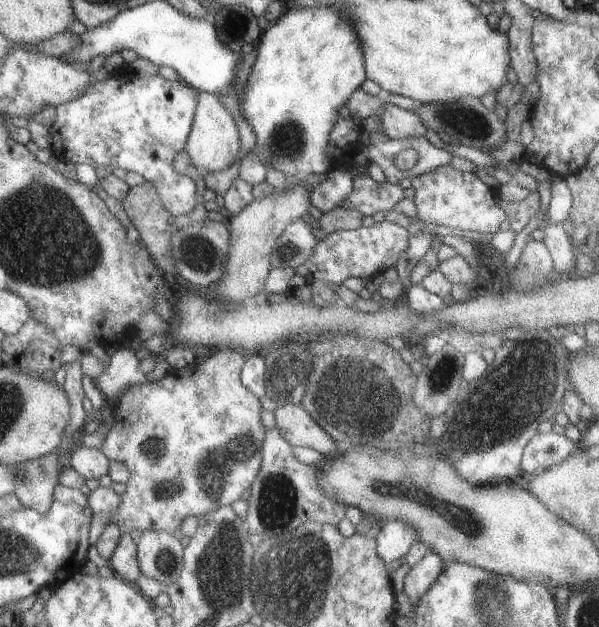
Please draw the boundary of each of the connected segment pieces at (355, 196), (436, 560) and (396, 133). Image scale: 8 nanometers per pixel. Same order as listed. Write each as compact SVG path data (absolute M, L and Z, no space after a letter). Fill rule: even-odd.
M359 168L363 173L360 175L353 175L353 189L342 207L348 207L352 210L361 212L364 216L372 216L375 212L392 211L395 204L403 197L403 189L399 184L392 184L384 181L383 183L376 183L367 172L367 169Z
M430 552L418 564L411 567L410 572L405 576L403 591L408 596L412 607L420 602L420 599L436 582L437 576L440 576L445 565L440 556Z
M384 101L384 110L379 114L383 131L391 139L425 137L425 124L414 111L404 110L399 106Z

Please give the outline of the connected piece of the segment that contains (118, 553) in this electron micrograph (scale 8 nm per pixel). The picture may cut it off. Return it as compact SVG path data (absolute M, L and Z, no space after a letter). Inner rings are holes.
M123 533L112 556L108 559L111 570L126 582L135 583L141 576L136 558L137 544L130 534Z

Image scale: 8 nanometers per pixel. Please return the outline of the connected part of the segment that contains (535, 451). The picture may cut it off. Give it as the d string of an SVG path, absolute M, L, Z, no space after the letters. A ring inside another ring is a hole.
M554 432L536 434L525 446L520 470L524 476L532 476L538 470L560 464L576 446L571 439Z

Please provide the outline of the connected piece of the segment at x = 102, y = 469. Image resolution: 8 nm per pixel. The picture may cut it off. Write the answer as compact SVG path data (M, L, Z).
M81 444L71 452L70 466L86 481L99 480L103 474L107 474L109 464L110 460L100 449L86 447Z

